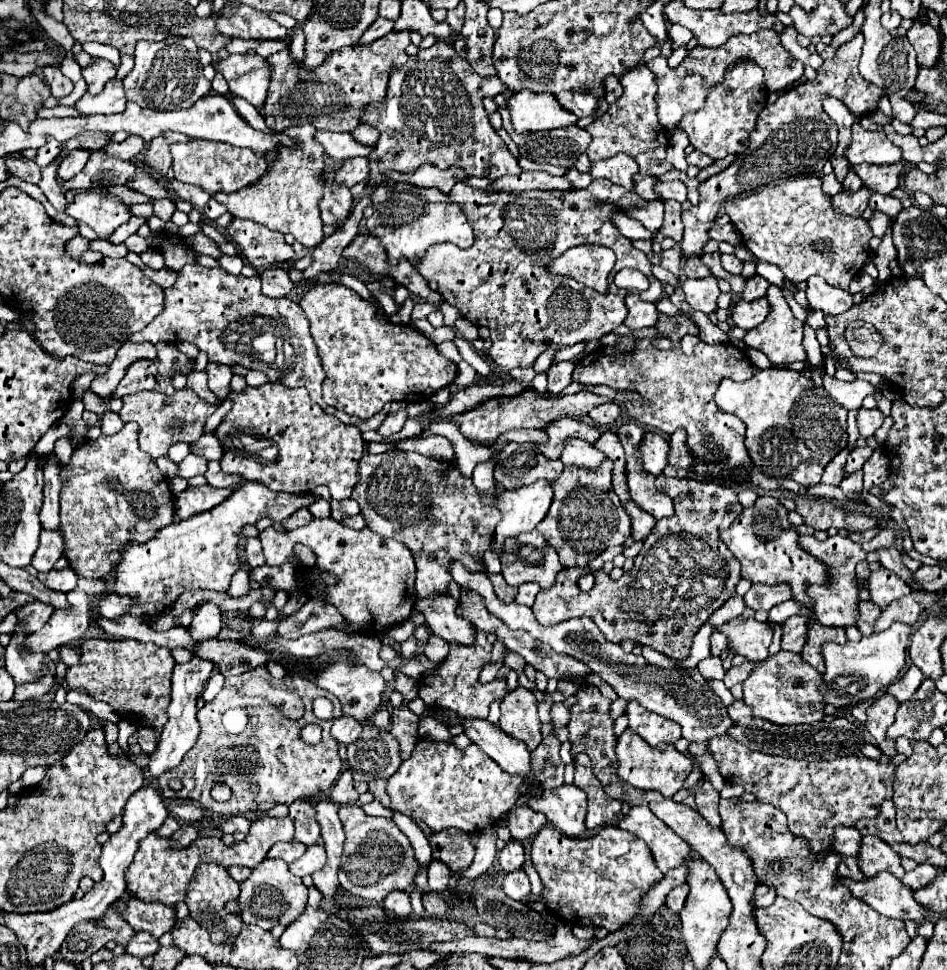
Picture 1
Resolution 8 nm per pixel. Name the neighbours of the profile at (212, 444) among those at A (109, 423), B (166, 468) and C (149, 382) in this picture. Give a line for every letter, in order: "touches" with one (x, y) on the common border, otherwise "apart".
A: apart
B: apart
C: apart

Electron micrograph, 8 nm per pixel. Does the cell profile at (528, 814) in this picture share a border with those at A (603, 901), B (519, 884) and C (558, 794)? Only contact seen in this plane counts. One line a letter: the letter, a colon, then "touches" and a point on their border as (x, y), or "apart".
A: touches (540, 830)
B: apart
C: touches (539, 812)

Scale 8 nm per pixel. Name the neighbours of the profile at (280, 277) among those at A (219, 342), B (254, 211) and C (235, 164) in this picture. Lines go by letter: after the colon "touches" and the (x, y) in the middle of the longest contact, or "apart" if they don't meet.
A: touches (265, 294)
B: apart
C: apart

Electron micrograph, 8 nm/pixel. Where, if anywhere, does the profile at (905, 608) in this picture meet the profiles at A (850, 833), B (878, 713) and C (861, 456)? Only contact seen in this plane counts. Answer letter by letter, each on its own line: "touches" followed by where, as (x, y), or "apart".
A: apart
B: apart
C: apart

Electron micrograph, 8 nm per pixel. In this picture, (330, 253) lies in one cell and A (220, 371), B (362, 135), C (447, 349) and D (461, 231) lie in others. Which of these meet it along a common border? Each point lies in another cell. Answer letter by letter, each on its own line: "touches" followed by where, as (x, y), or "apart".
A: apart
B: apart
C: apart
D: touches (371, 198)

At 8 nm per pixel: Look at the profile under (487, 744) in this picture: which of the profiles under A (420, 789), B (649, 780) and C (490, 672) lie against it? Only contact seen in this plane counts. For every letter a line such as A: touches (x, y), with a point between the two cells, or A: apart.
A: touches (498, 763)
B: apart
C: apart

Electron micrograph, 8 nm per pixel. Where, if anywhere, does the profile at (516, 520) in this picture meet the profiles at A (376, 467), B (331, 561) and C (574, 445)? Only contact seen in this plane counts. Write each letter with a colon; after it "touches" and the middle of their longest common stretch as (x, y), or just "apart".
A: touches (500, 517)
B: apart
C: apart

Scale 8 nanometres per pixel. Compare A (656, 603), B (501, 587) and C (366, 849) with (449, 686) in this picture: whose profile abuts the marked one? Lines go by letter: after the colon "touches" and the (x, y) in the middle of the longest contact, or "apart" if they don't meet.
A: apart
B: apart
C: apart

